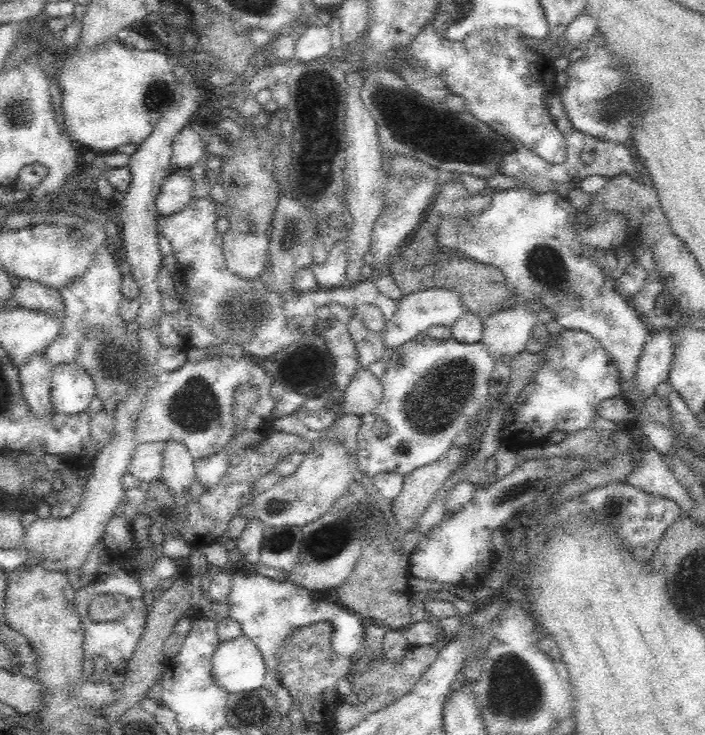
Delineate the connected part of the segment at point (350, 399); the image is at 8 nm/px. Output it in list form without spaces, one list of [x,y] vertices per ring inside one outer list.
[[[360,367],[357,371],[341,396],[344,397],[343,413],[362,417],[380,404],[383,386],[369,368]]]

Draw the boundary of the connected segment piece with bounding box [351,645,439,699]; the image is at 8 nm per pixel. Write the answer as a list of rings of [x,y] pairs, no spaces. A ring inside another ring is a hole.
[[[409,645],[400,662],[390,662],[383,655],[378,660],[372,660],[365,672],[352,673],[352,690],[354,694],[364,690],[367,696],[388,691],[394,699],[402,698],[432,666],[438,653],[439,651],[432,648],[432,645]]]

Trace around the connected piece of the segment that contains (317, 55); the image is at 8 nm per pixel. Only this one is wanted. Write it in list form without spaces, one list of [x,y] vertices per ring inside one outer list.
[[[310,26],[296,39],[294,62],[328,59],[332,54],[331,35],[327,26]]]

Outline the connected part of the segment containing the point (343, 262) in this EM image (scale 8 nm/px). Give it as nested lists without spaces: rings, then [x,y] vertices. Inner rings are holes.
[[[343,239],[330,250],[324,264],[312,264],[310,268],[319,288],[332,289],[341,287],[346,278],[346,266],[348,266],[348,249]]]

